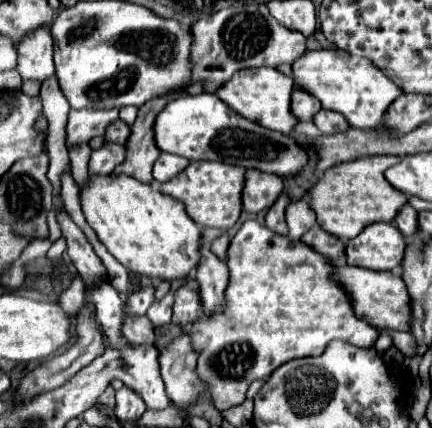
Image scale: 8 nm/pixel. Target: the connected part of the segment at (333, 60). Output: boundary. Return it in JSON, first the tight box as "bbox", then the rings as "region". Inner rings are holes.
{"bbox":[294,50,402,128],"region":[[[306,50],[294,64],[296,84],[316,96],[322,108],[344,114],[352,128],[376,128],[386,108],[402,94],[402,90],[366,58],[350,56],[344,50]]]}

